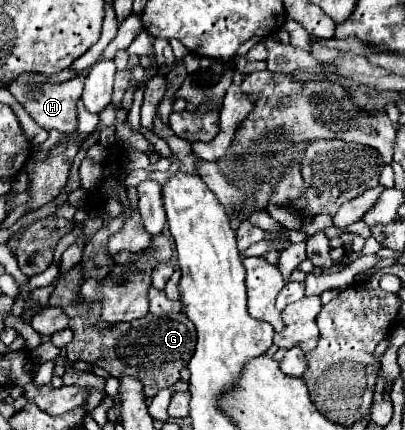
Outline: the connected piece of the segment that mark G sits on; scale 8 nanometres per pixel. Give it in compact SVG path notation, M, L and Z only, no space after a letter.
M79 264L73 266L67 274L57 278L55 290L49 298L49 306L59 306L69 316L69 328L73 332L73 340L67 344L67 358L71 362L83 360L91 366L105 368L111 376L123 378L131 376L143 382L143 394L147 398L155 396L159 390L173 386L179 382L179 372L187 366L189 358L195 350L195 326L183 314L147 314L133 322L121 322L117 326L103 326L96 319L96 313L101 312L101 304L87 304L75 308L75 294L83 282Z

